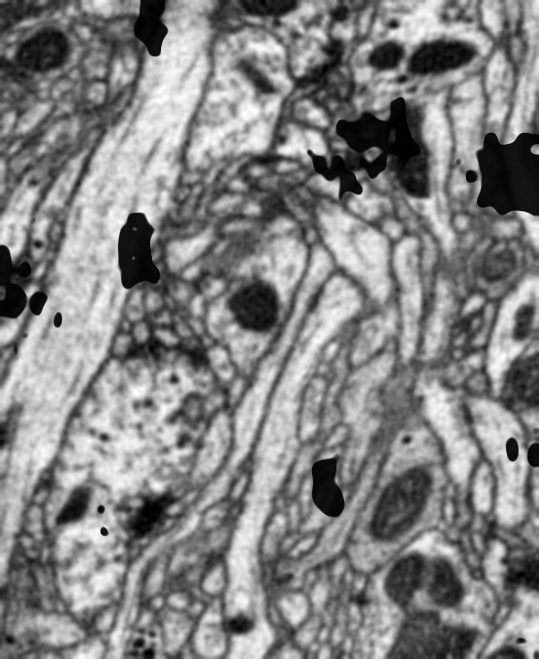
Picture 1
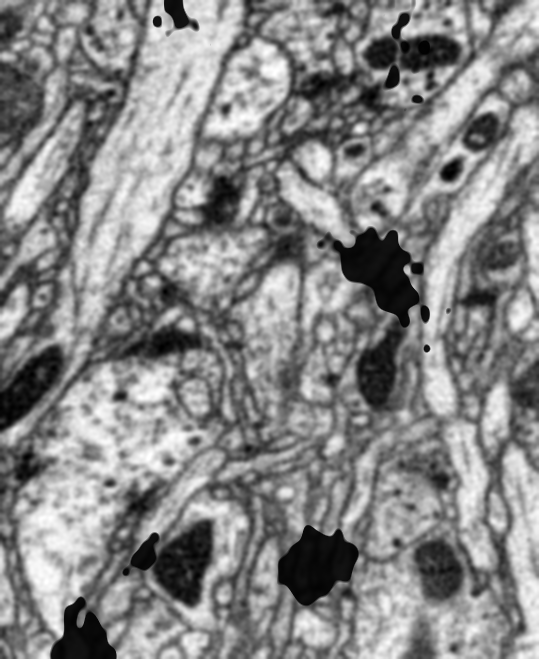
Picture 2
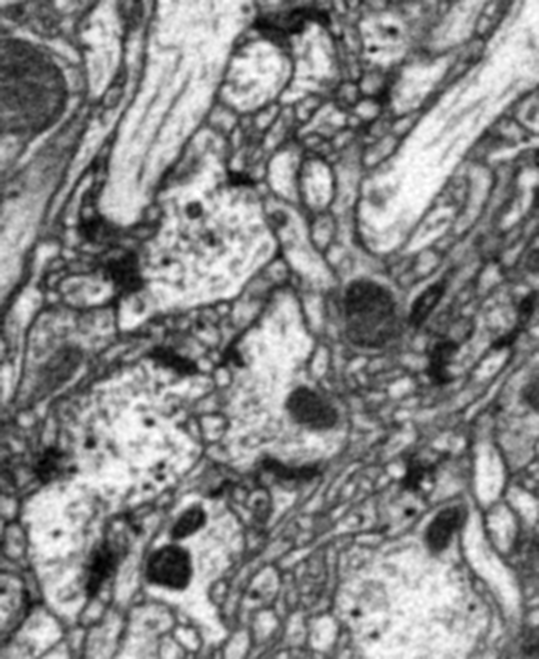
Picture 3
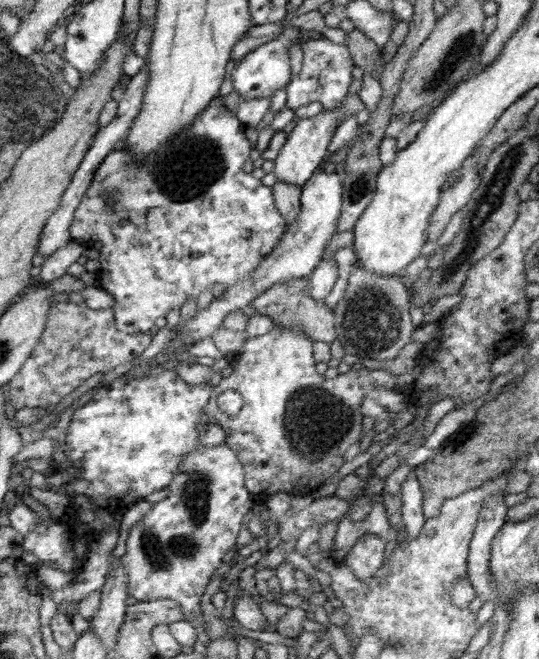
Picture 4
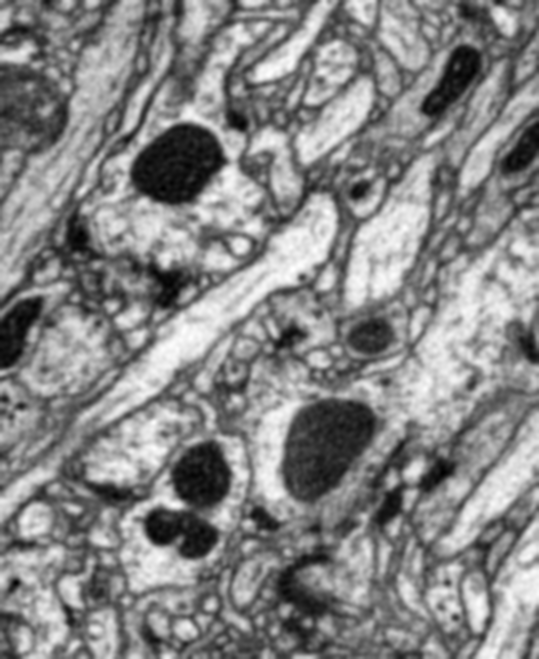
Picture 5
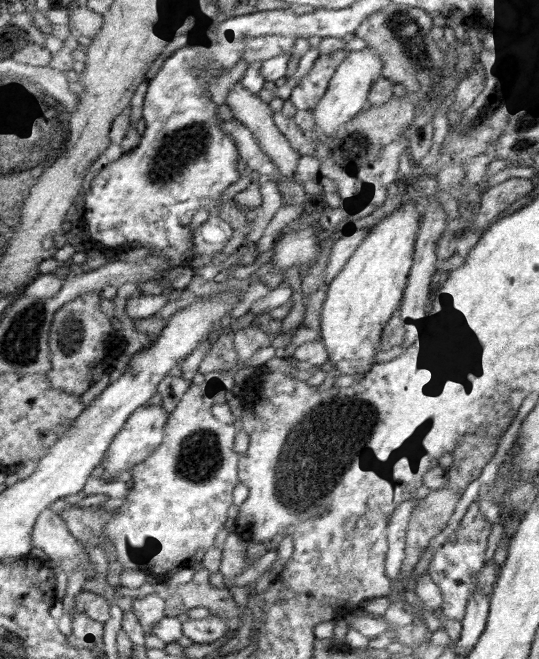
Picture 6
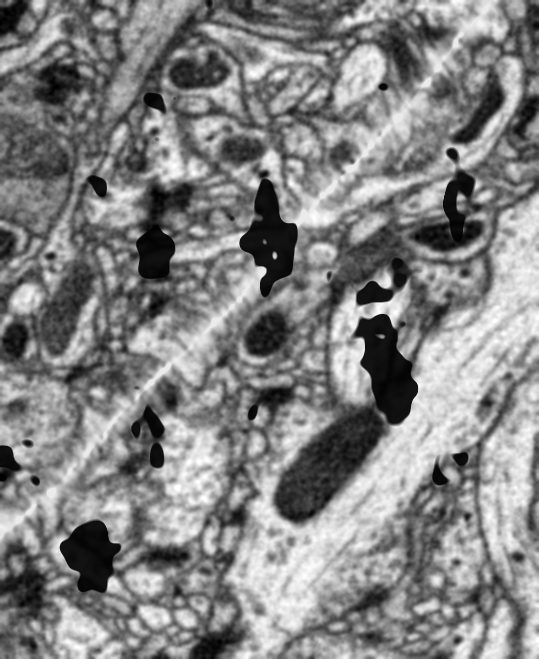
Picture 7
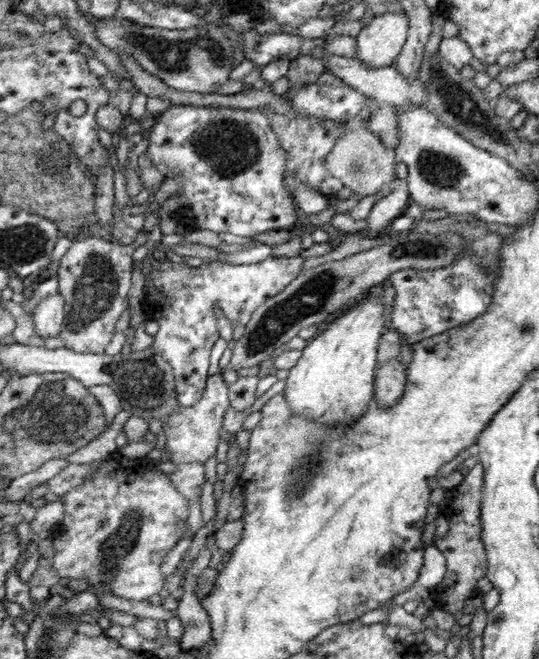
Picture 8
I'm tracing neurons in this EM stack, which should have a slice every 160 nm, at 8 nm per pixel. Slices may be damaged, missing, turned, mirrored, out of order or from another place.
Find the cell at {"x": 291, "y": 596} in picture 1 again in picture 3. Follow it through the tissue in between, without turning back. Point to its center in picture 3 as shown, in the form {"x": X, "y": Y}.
{"x": 325, "y": 631}

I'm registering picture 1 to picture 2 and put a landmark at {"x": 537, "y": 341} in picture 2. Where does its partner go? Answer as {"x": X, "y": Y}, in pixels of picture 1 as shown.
{"x": 538, "y": 342}

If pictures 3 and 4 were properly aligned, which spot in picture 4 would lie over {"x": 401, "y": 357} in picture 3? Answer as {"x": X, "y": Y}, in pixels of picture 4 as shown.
{"x": 399, "y": 354}

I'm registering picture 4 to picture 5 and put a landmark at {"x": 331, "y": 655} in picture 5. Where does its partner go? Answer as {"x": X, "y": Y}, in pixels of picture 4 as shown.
{"x": 338, "y": 651}

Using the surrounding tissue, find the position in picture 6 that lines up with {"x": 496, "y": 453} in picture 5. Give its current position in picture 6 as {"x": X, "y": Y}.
{"x": 490, "y": 454}

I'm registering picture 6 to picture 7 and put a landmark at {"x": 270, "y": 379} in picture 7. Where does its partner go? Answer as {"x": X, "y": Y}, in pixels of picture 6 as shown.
{"x": 260, "y": 380}

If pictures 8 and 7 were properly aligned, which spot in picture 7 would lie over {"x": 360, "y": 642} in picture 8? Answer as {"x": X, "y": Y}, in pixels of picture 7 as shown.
{"x": 346, "y": 643}

